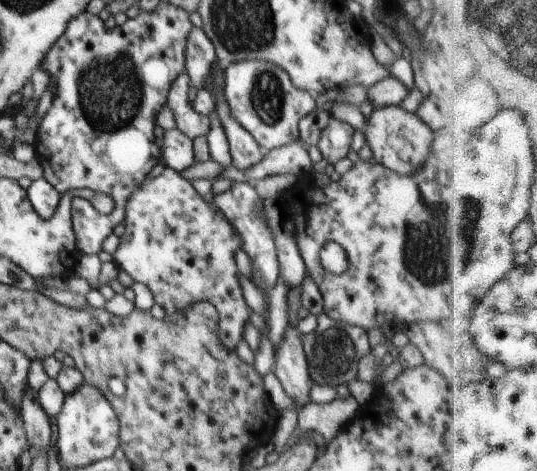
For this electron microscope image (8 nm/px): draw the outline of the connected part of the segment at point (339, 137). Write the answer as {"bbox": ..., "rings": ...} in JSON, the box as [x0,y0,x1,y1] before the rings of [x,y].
{"bbox":[316,117,354,164],"rings":[[[331,117],[327,128],[321,132],[321,140],[316,144],[321,154],[329,164],[335,164],[341,158],[347,158],[351,149],[354,128],[345,122],[339,122]]]}

